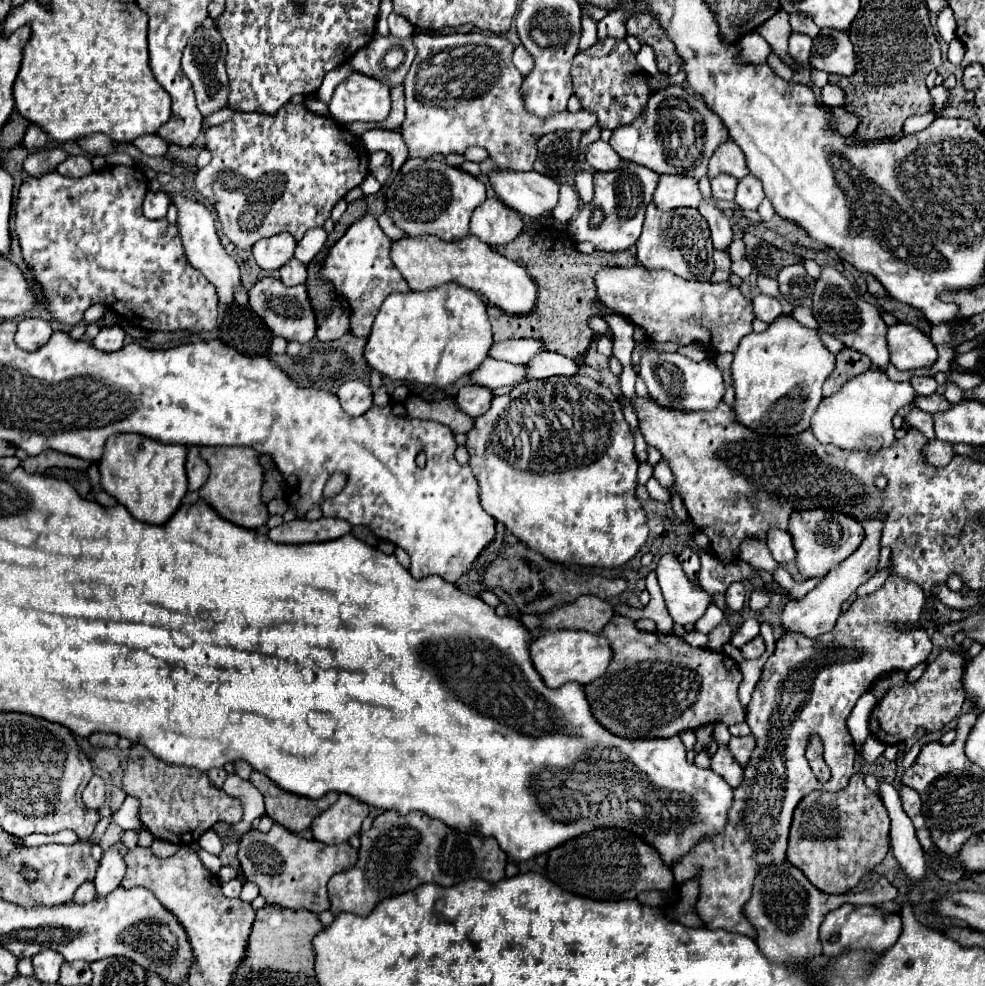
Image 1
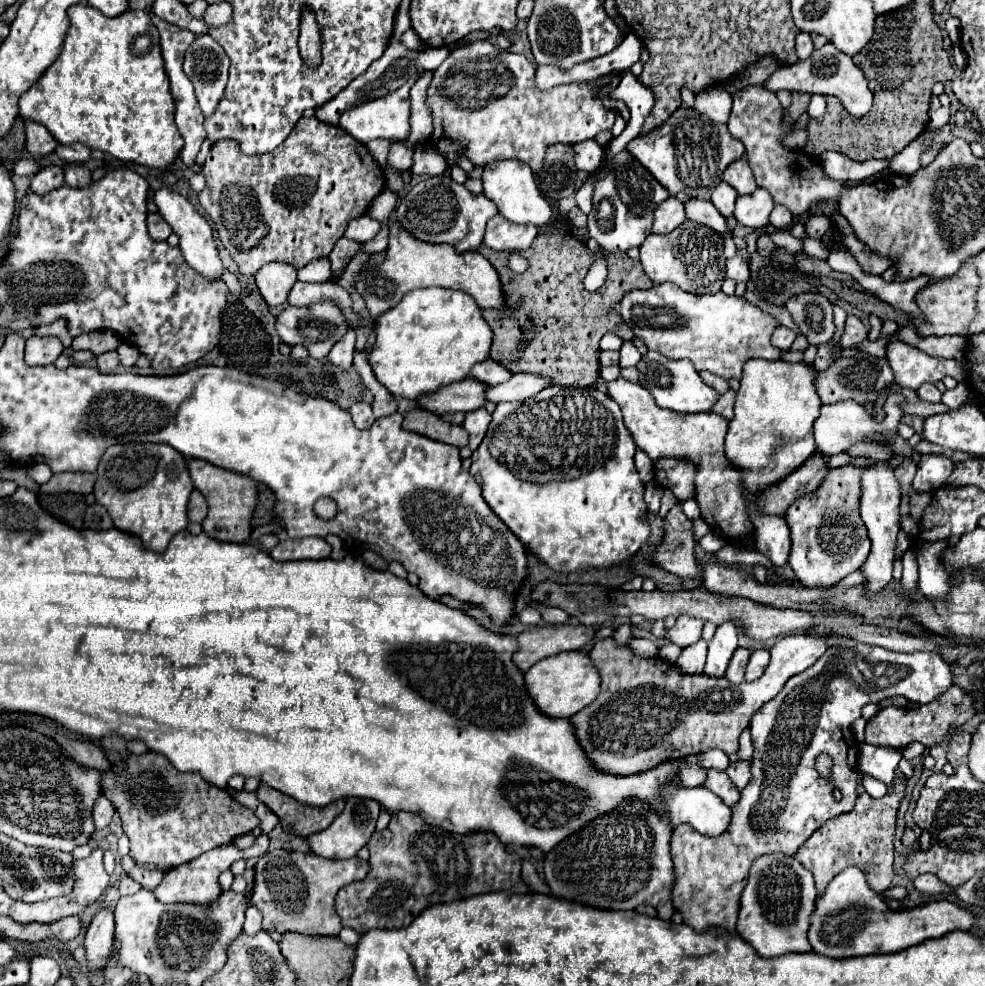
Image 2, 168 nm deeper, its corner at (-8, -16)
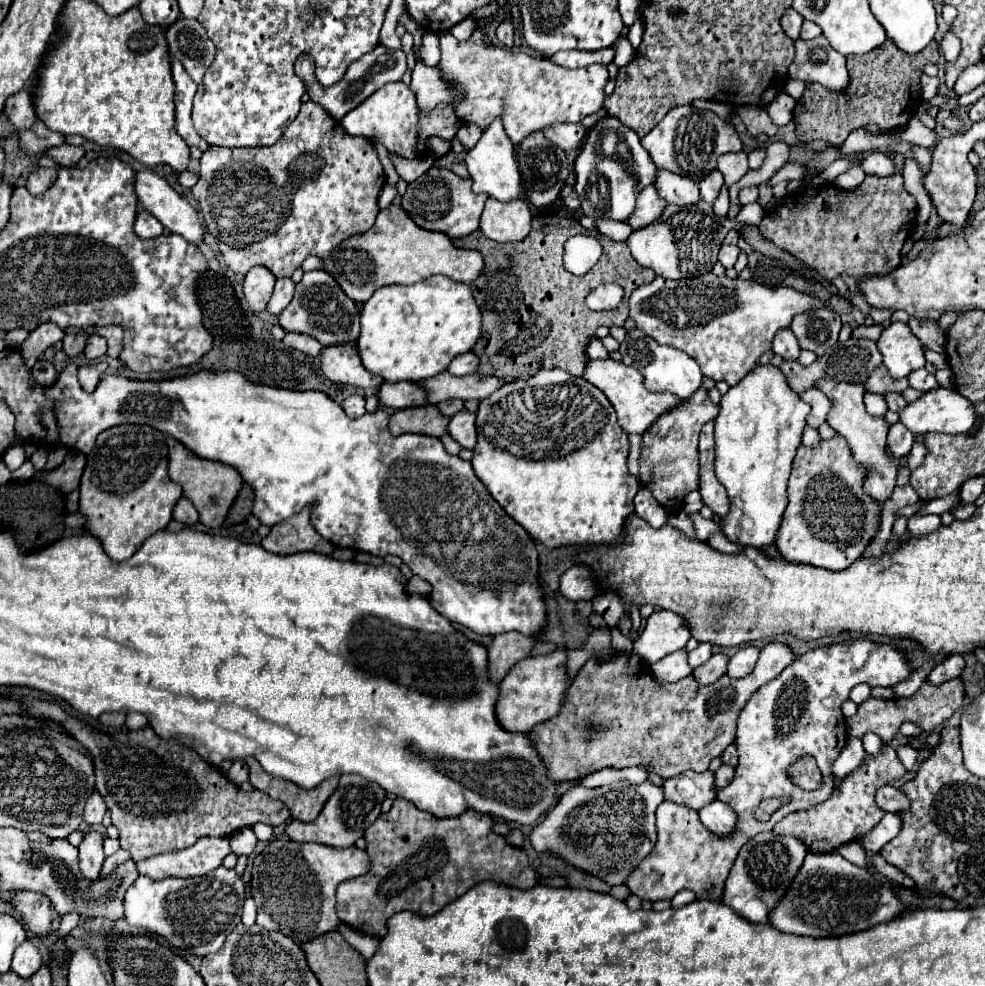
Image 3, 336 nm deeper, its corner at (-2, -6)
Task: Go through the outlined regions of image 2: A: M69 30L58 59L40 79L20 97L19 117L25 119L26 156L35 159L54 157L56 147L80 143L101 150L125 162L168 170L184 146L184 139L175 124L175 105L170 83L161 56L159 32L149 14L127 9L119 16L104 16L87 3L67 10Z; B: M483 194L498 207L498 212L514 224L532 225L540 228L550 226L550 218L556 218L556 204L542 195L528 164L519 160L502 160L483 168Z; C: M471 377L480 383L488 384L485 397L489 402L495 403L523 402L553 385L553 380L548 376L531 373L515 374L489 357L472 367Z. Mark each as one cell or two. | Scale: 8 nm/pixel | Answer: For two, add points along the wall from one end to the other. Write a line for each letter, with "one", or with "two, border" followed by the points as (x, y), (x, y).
A: two, border (25, 121), (31, 120), (41, 124), (58, 145)
B: one
C: two, border (514, 375), (501, 383), (489, 387)

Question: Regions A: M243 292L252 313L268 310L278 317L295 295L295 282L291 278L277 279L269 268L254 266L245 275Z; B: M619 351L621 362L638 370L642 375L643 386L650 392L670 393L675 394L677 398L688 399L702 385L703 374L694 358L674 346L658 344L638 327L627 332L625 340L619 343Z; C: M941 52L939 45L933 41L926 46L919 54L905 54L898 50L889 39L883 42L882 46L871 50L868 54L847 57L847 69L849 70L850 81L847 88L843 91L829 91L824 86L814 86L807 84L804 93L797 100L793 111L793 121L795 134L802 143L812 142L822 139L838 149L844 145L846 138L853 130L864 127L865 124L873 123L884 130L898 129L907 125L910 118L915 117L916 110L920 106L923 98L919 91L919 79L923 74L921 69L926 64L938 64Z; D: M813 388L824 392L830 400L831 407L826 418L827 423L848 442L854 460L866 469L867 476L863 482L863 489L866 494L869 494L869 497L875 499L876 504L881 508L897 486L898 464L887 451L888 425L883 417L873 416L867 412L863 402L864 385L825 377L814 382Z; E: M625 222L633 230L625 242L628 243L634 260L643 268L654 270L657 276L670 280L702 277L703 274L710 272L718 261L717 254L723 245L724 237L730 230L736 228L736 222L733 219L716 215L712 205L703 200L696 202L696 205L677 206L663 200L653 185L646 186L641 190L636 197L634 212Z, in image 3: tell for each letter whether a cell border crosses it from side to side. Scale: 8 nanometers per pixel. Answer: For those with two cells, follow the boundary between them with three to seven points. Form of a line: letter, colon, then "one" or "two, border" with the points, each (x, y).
A: two, border (276, 278), (271, 294), (266, 309)
B: one
C: one
D: one
E: two, border (667, 203), (656, 220), (644, 227), (633, 230)

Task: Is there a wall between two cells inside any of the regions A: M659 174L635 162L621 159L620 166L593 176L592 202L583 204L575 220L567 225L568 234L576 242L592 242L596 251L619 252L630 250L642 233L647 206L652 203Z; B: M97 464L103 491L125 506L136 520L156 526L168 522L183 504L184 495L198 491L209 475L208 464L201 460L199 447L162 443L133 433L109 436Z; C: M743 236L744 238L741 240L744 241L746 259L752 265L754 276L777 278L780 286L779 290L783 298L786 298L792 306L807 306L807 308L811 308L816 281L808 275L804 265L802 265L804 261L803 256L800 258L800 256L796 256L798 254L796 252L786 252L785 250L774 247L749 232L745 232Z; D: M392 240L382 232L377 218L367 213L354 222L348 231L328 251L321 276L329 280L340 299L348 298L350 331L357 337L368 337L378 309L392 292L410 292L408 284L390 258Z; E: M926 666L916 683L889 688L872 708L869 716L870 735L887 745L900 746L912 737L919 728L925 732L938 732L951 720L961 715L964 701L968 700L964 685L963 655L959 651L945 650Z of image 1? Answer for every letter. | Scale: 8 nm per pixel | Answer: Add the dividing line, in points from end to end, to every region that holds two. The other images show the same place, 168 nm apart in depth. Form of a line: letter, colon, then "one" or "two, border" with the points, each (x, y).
A: one
B: two, border (188, 448), (184, 462), (188, 491)
C: two, border (801, 264), (796, 263), (785, 266), (777, 274), (777, 277)
D: one
E: one

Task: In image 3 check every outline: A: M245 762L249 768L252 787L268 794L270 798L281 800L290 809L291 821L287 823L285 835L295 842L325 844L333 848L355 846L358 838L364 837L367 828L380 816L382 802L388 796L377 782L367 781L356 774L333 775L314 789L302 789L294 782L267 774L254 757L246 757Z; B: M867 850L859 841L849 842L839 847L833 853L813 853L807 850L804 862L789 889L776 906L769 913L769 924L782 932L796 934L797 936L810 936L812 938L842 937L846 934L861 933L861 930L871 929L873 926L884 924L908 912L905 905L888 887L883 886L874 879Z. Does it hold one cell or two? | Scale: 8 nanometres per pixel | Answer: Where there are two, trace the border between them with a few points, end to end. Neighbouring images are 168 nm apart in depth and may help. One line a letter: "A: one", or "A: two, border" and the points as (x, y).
A: two, border (339, 776), (337, 786), (315, 818), (311, 821), (291, 819)
B: two, border (837, 850), (856, 865), (867, 867)

